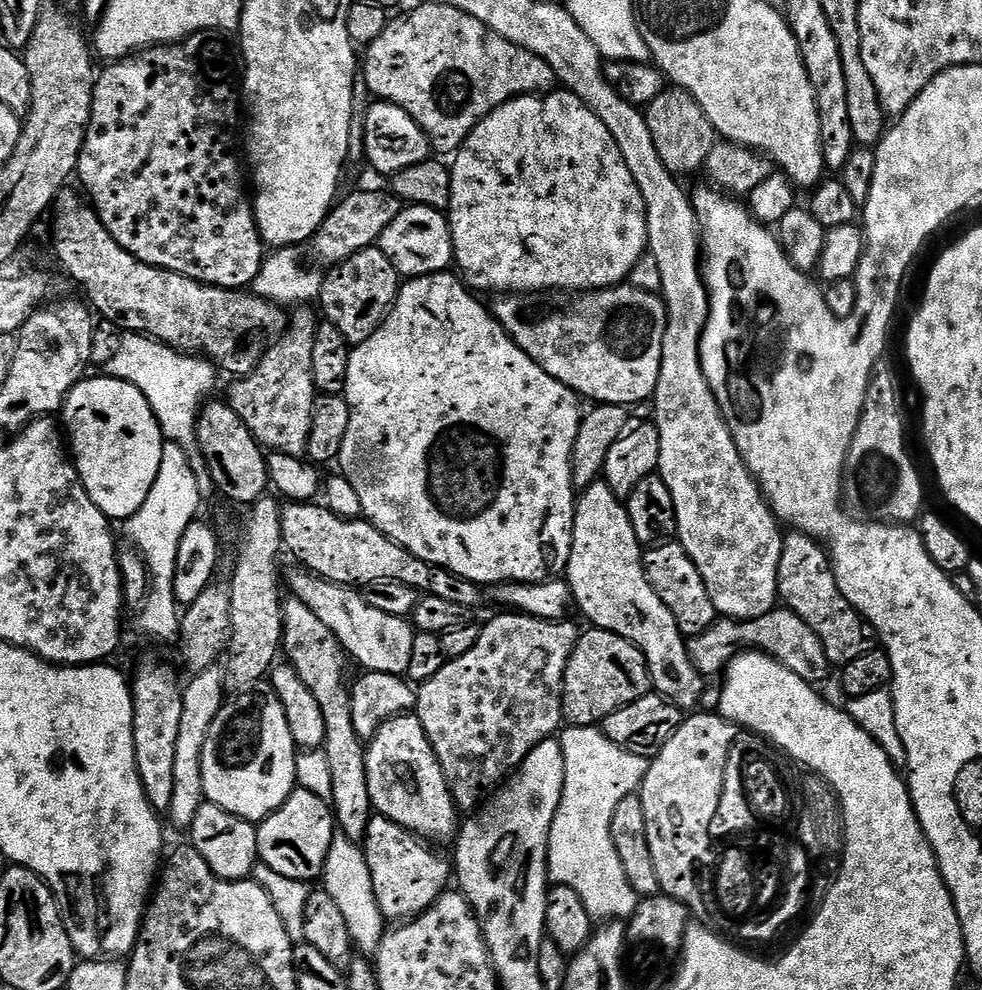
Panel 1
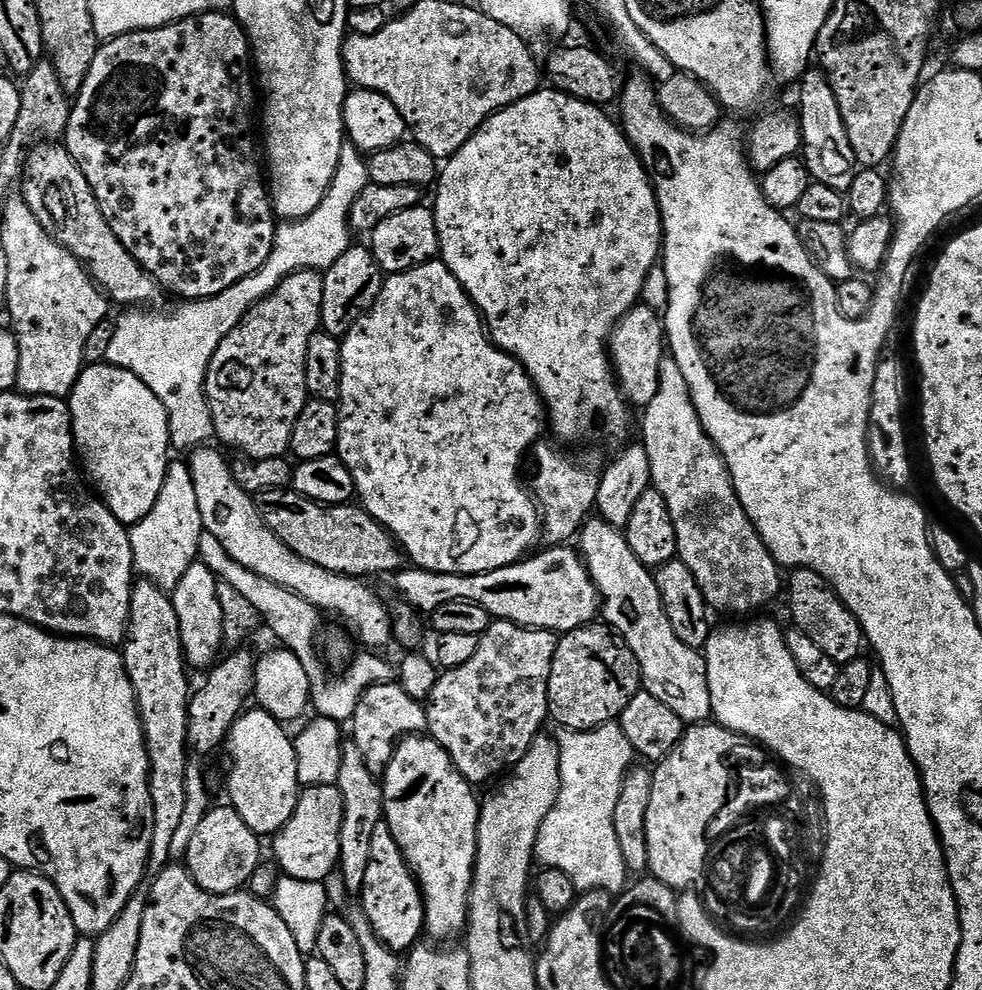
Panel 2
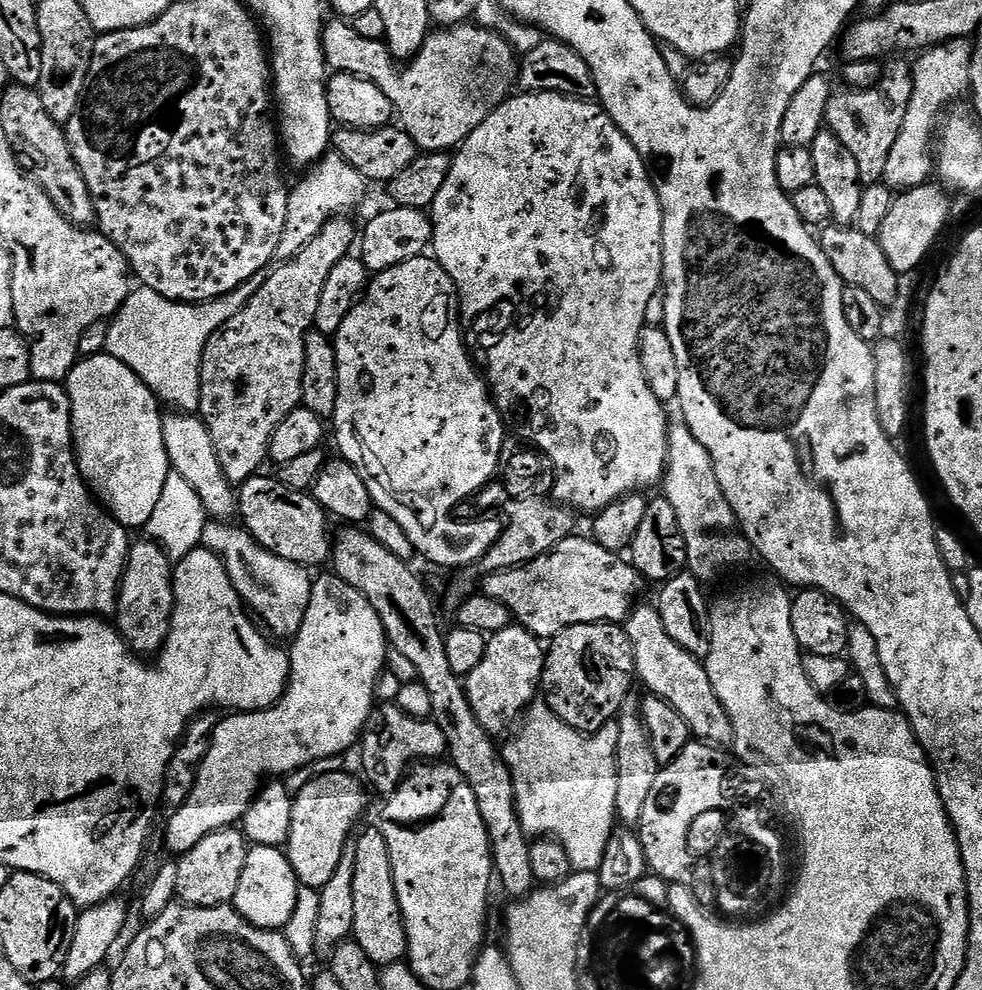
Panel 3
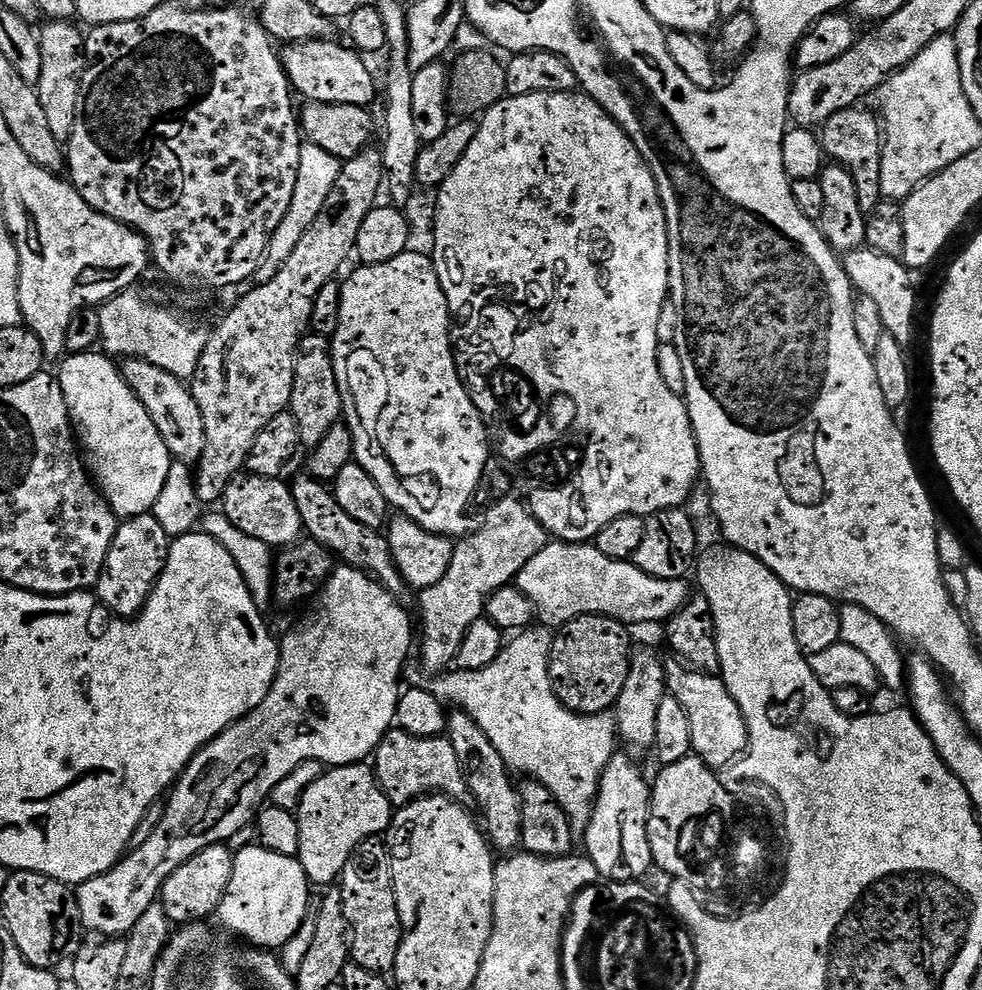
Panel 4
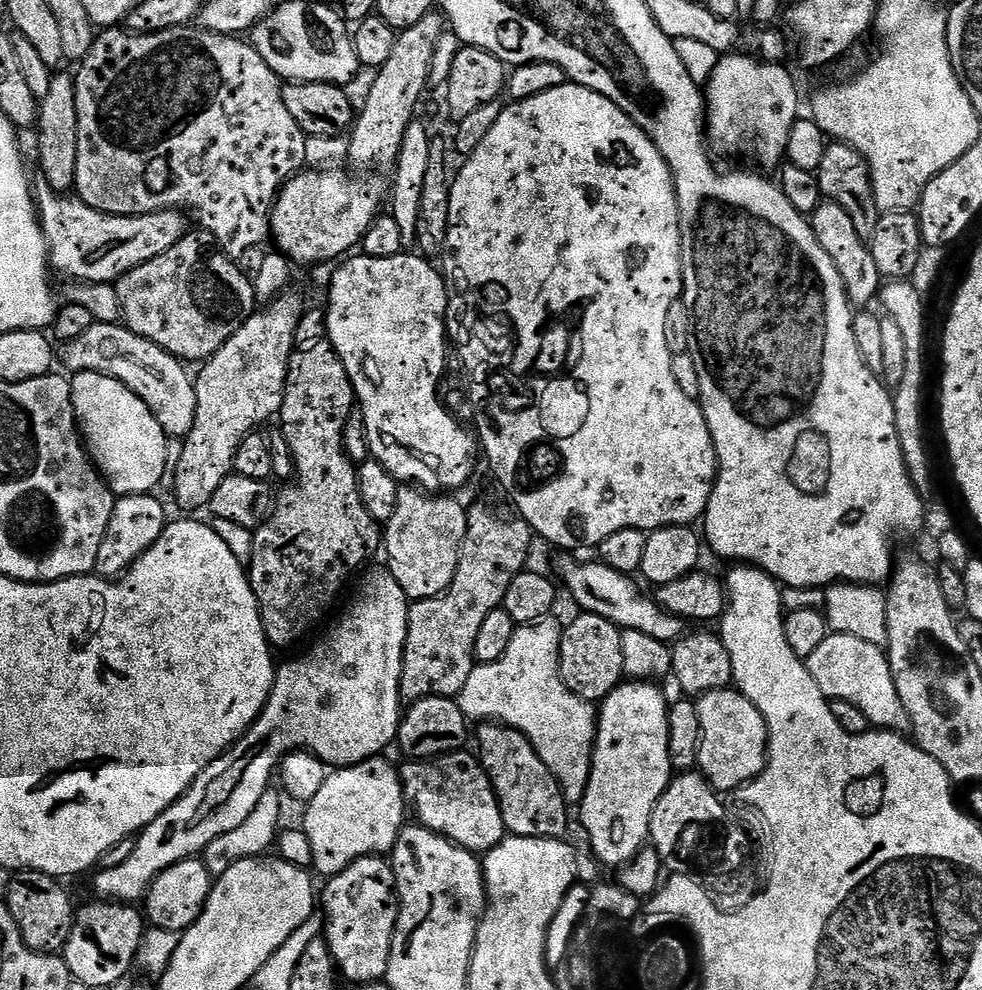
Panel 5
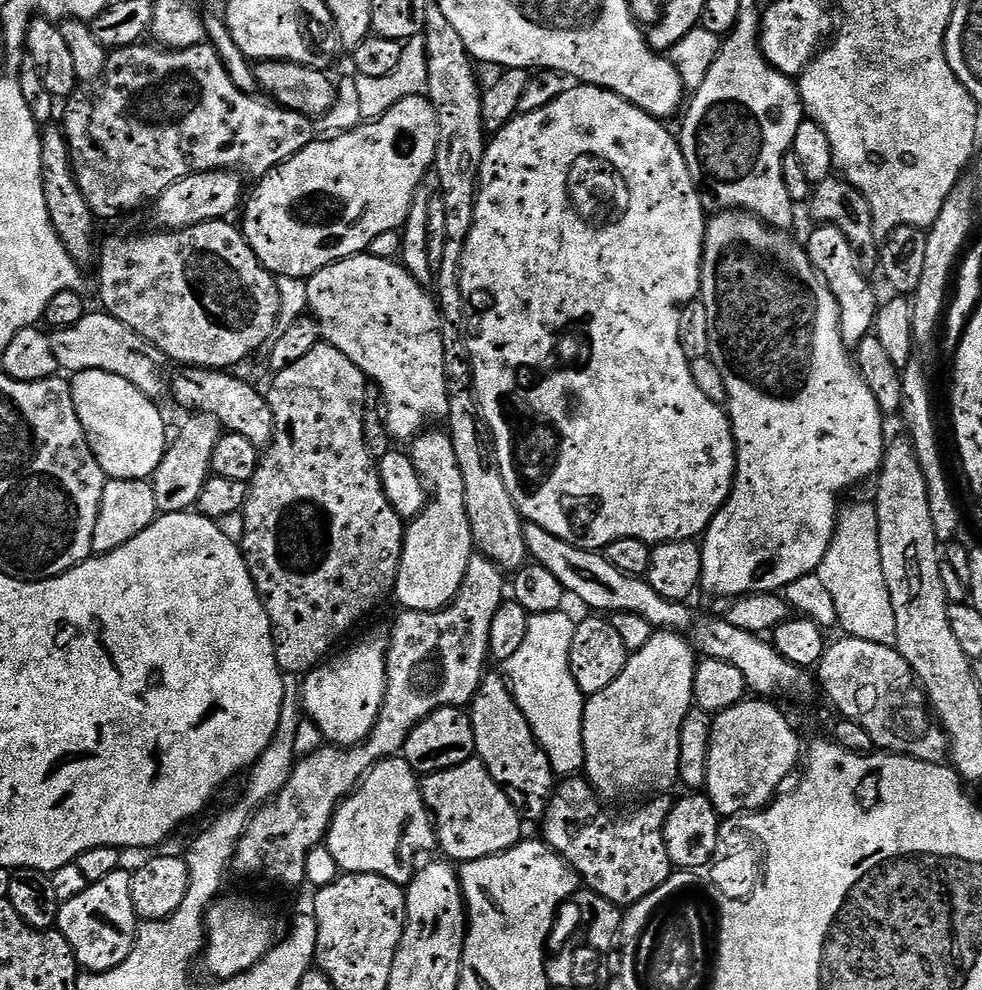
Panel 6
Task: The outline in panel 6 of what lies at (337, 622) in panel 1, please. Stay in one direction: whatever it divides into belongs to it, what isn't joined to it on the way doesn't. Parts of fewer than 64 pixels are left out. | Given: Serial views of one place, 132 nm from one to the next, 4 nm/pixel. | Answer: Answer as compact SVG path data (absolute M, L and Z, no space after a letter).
M103 310L89 311L82 318L82 322L55 329L50 335L50 347L54 349L54 358L58 358L58 366L65 373L102 370L118 374L118 378L126 378L126 382L142 390L142 394L146 394L151 400L159 401L163 392L165 395L165 361L160 352L153 344L146 343L134 330L130 330L130 326L118 322L118 318L109 316Z

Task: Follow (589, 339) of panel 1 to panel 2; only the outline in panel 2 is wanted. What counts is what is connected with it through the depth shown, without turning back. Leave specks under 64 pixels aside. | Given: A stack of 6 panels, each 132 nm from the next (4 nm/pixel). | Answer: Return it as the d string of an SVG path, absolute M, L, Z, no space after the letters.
M642 302L629 310L612 331L610 359L625 397L633 405L647 406L650 398L658 394L660 367L666 359L666 333L661 313L655 308L647 308Z

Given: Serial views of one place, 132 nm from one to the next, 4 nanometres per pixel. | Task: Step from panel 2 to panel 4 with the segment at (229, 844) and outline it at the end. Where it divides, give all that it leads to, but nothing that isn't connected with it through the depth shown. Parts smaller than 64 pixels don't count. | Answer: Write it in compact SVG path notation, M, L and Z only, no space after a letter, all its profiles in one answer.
M215 844L206 850L202 850L194 858L187 860L182 866L178 866L178 870L174 870L174 874L170 874L170 878L166 878L166 882L160 887L158 902L166 910L166 914L172 920L173 925L198 924L207 921L207 916L210 915L211 917L217 911L230 883L231 872L234 870L233 855L233 849L228 849L228 846L224 844Z

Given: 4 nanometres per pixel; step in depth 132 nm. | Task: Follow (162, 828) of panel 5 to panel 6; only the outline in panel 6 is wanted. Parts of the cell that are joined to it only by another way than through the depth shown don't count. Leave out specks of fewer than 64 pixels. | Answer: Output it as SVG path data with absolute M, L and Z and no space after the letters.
M376 632L346 649L341 656L335 656L317 664L303 677L302 712L316 723L329 745L362 744L372 733L384 701L388 636Z

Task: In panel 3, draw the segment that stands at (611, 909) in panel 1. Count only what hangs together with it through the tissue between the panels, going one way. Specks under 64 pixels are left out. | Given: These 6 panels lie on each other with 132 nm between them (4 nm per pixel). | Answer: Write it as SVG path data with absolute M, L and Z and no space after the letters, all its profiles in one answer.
M536 702L528 709L522 727L515 733L516 741L508 749L505 747L502 752L508 769L512 771L516 809L520 815L522 830L530 838L551 837L564 846L566 854L570 854L573 869L577 872L599 873L606 854L606 846L618 824L616 751L619 729L619 723L613 722L591 734L579 732L559 720L548 709L547 703Z

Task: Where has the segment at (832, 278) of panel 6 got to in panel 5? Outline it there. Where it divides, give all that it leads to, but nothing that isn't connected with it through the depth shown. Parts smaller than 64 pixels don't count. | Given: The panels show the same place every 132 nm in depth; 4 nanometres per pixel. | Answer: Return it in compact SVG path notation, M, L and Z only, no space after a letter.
M822 202L818 210L811 213L810 223L822 250L830 254L830 262L834 262L842 278L842 286L848 295L849 304L860 310L867 309L871 305L868 303L871 300L873 303L880 295L882 277L878 266L874 263L871 247L862 238L858 238L858 230L854 227L850 214L846 214L842 206Z

